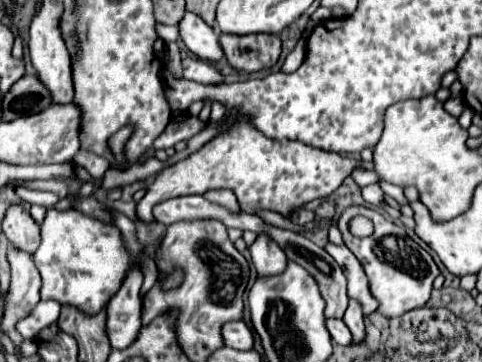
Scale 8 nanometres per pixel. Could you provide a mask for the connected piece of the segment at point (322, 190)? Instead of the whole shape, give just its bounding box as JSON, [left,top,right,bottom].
[137,119,373,223]

